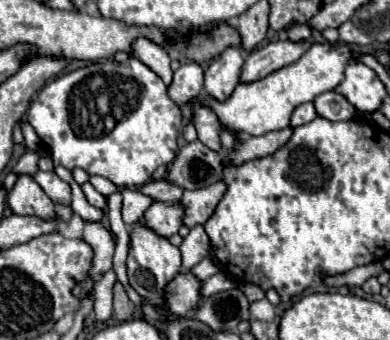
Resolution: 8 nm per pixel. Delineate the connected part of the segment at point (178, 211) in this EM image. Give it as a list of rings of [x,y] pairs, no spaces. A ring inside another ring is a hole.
[[[154,201],[152,207],[144,213],[142,225],[154,231],[158,237],[172,237],[182,225],[182,207],[178,203]]]

